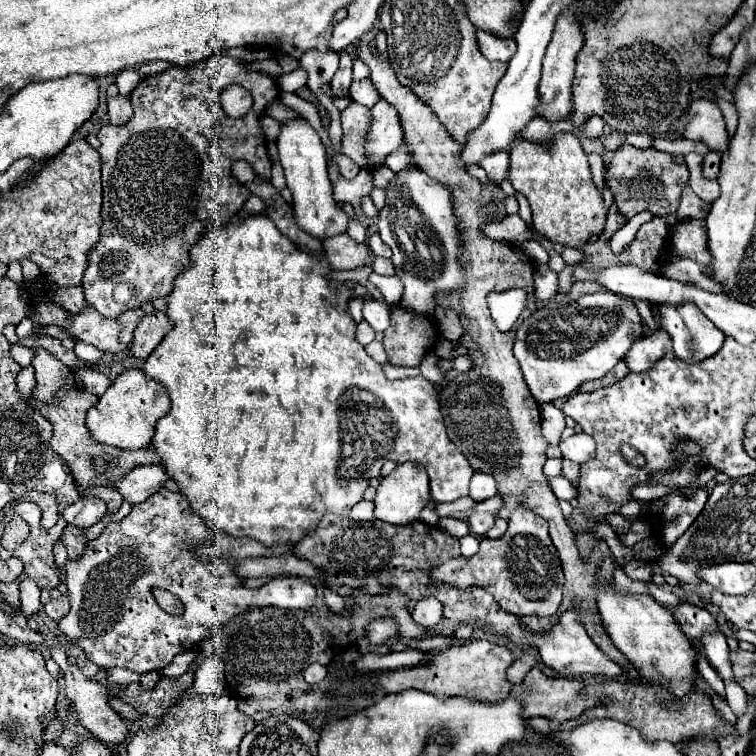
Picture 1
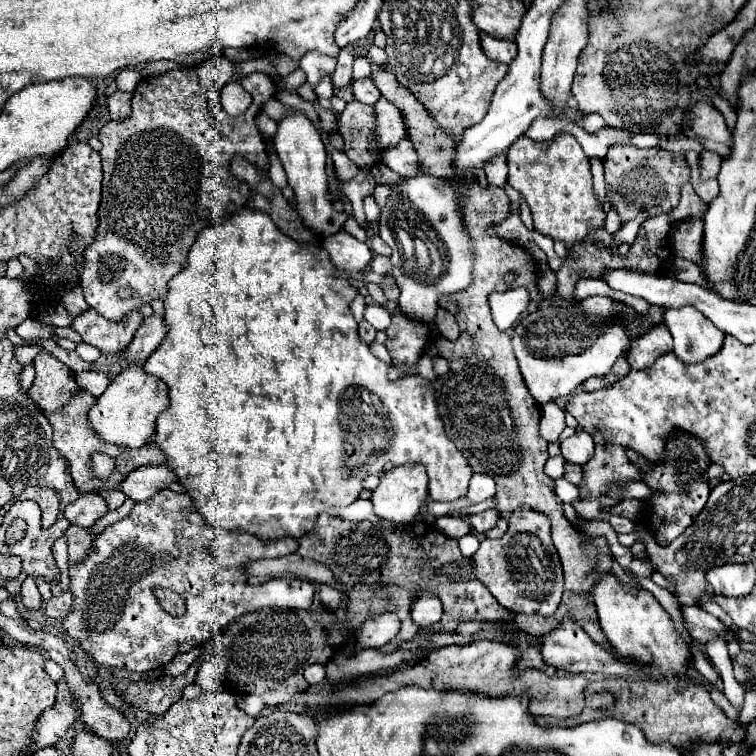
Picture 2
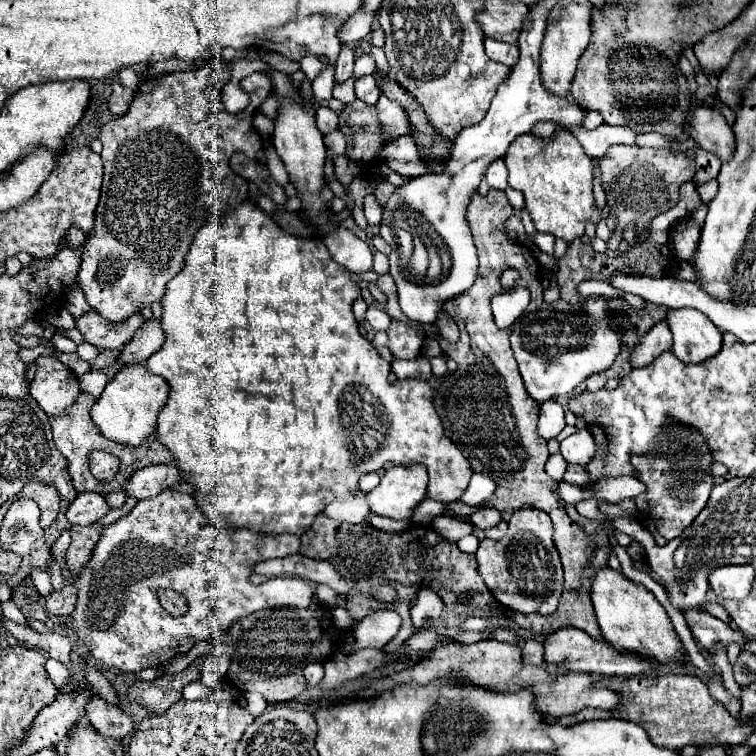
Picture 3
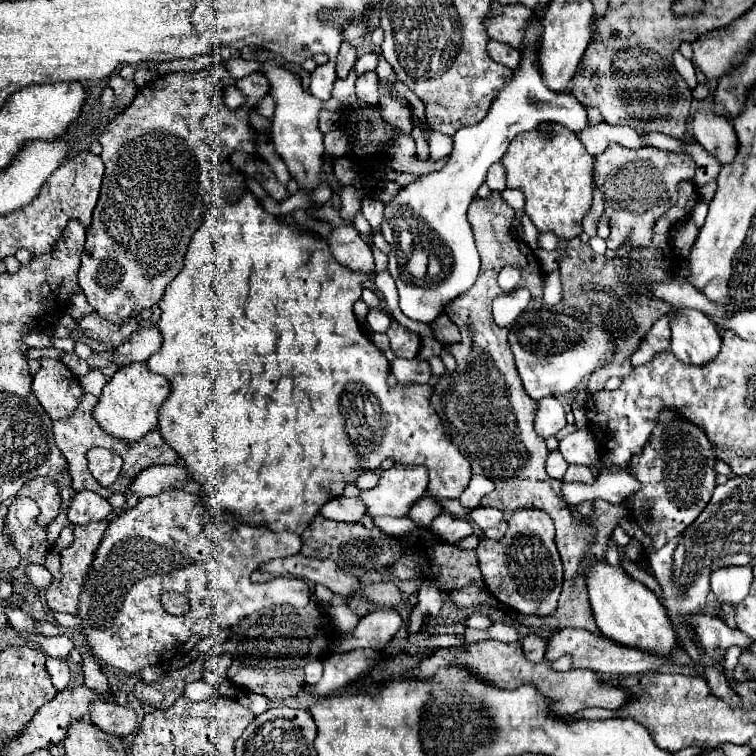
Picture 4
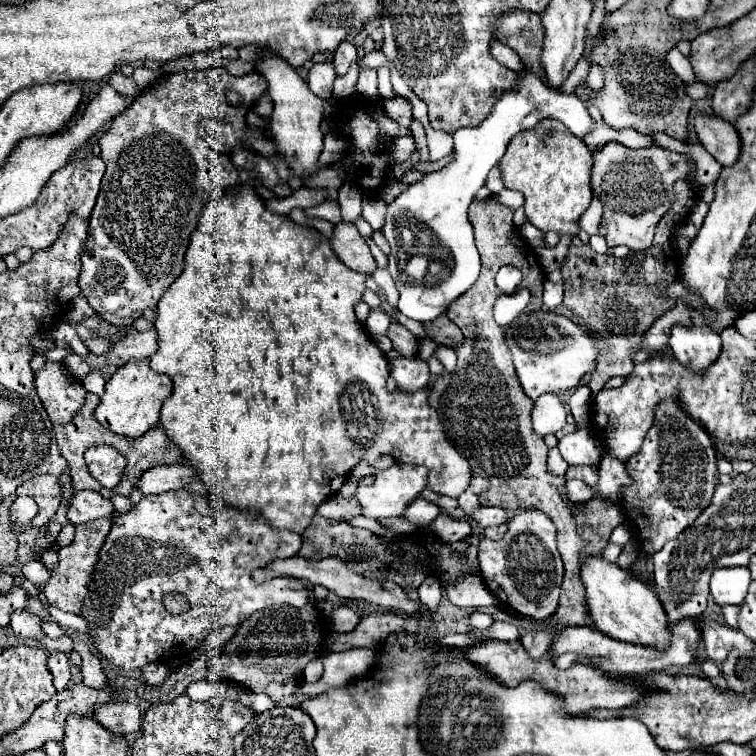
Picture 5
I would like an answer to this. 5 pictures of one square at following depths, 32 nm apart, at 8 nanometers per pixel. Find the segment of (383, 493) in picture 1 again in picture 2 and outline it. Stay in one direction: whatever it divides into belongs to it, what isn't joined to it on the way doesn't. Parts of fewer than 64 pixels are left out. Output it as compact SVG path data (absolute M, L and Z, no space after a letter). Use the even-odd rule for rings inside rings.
M420 464L394 466L382 474L370 502L374 514L392 522L414 522L420 506L428 498L428 476Z

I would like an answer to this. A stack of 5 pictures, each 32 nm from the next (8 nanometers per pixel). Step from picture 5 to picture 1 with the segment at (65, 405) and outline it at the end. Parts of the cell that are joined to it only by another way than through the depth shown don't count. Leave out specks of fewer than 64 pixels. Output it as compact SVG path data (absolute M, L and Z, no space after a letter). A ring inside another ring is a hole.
M38 348L32 366L36 370L36 386L32 390L32 398L38 402L58 404L60 398L56 392L60 388L74 388L74 372L44 348Z

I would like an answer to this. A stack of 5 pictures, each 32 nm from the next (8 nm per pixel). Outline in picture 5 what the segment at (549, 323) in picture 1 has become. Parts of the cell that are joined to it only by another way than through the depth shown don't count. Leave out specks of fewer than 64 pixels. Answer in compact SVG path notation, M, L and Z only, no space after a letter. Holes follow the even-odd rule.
M548 310L520 314L506 330L506 344L512 352L524 394L532 400L542 392L558 392L578 386L582 376L594 370L598 358L598 346L588 328Z

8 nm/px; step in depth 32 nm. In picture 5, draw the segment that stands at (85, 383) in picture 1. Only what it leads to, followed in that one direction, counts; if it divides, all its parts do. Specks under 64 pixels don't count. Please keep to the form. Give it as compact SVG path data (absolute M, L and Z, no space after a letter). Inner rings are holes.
M94 370L94 372L90 372L90 374L82 380L82 384L84 384L84 388L86 388L88 392L94 392L94 394L102 396L102 394L104 394L104 384L106 384L106 380L102 378L102 374L100 374L98 370Z

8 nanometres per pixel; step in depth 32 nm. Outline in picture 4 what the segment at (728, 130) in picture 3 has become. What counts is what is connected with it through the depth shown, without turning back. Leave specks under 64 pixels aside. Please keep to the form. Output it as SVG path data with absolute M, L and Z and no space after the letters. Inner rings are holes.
M700 110L694 114L692 130L696 140L712 154L720 164L730 164L738 152L738 136L732 124L716 112Z

